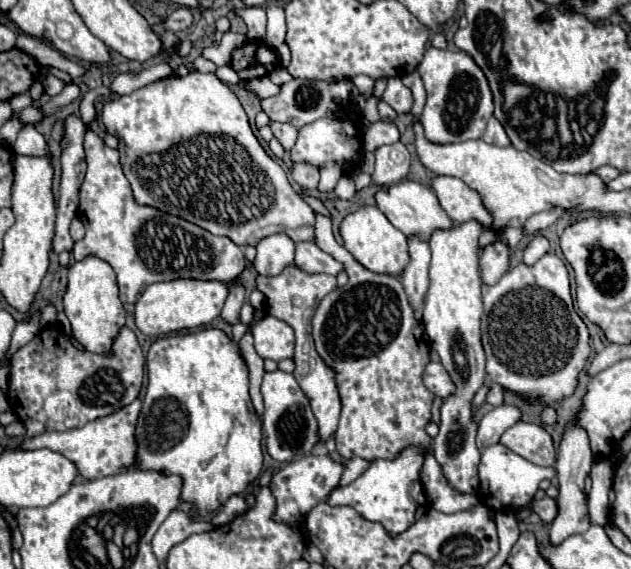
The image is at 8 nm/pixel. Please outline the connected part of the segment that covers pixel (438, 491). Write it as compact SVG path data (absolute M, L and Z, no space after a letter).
M432 453L425 458L420 478L431 507L437 511L457 513L457 511L467 511L467 509L479 505L479 499L475 495L459 493L455 487L449 485L447 477L443 475L443 469L439 467L439 463L435 461Z

